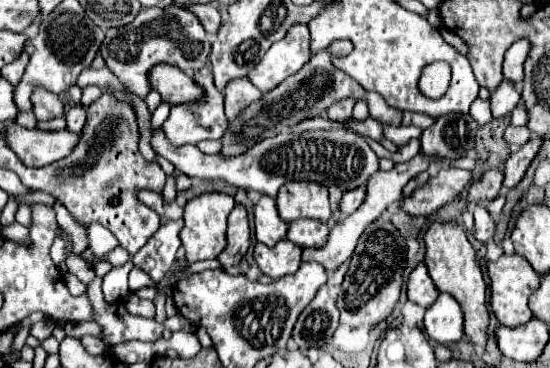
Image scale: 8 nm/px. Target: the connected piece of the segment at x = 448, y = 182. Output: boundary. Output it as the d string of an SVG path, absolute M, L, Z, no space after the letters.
M443 165L437 175L429 177L429 181L417 189L411 197L405 199L403 209L411 215L423 215L429 217L443 205L451 203L461 191L473 183L473 171L447 167Z

